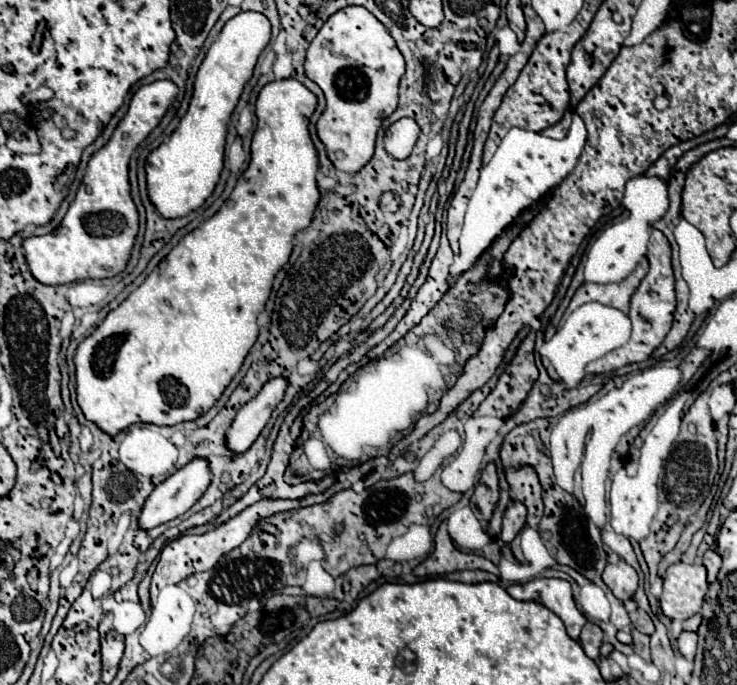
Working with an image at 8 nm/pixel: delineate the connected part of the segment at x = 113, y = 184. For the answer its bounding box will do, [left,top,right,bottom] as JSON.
[23,80,177,286]

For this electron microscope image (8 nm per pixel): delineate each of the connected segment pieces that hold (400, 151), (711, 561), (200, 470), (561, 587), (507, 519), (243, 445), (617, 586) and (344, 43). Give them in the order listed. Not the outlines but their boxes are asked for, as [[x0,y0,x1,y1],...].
[[385,118,419,160],[703,550,721,584],[139,458,211,530],[507,578,587,642],[499,502,527,544],[227,376,289,454],[603,560,637,600],[305,6,405,174]]

